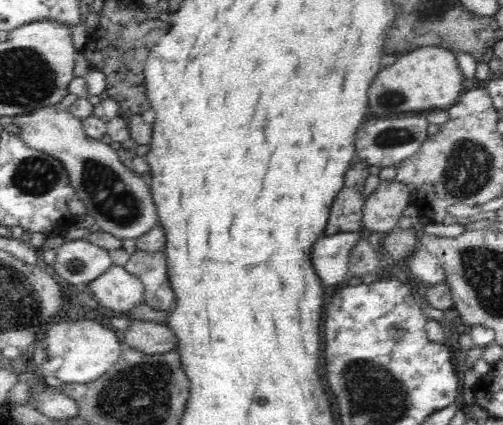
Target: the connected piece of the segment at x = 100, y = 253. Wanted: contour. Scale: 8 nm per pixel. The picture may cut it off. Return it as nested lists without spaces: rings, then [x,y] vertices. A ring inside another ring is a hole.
[[[82,238],[64,242],[56,250],[56,260],[52,266],[56,274],[72,286],[88,286],[90,282],[96,282],[96,278],[106,274],[114,266],[114,260],[110,256],[110,250],[104,250],[102,246],[88,242],[88,238]]]

